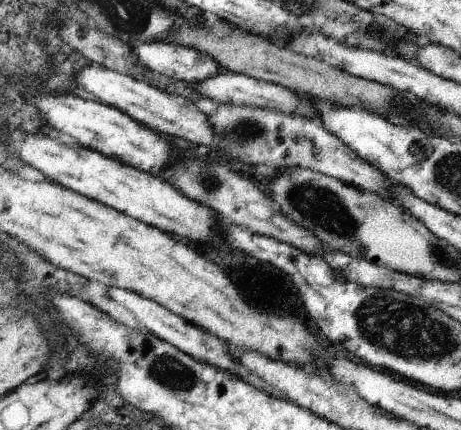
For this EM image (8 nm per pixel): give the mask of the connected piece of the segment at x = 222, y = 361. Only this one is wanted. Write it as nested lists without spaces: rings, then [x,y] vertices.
[[[110,287],[108,293],[111,299],[123,305],[125,309],[129,309],[135,315],[135,319],[143,323],[151,333],[155,333],[161,339],[167,339],[167,343],[175,343],[175,347],[179,347],[181,351],[187,351],[187,355],[195,355],[195,359],[207,361],[207,363],[215,363],[217,367],[227,367],[227,371],[235,371],[237,369],[237,363],[227,353],[227,342],[219,339],[216,335],[193,325],[193,323],[189,323],[189,321],[183,319],[180,315],[175,315],[163,305],[159,305],[146,297],[141,297],[135,292],[125,291],[118,287]]]

